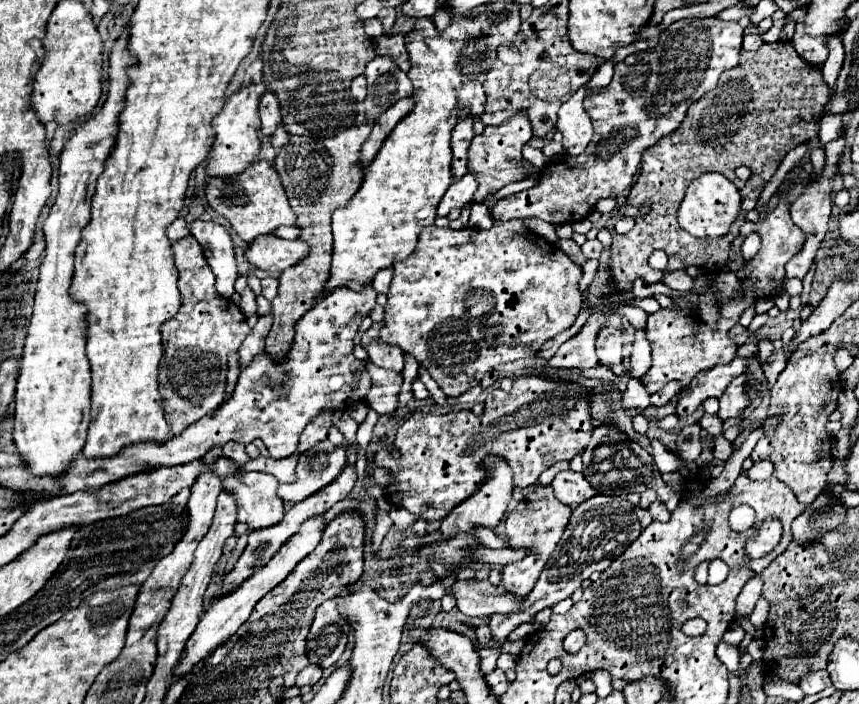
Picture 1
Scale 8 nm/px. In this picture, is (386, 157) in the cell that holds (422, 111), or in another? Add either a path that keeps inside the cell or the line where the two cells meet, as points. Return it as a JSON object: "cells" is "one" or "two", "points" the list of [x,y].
{"cells":"one","points":[[414,139]]}

